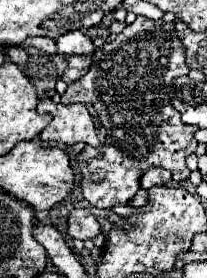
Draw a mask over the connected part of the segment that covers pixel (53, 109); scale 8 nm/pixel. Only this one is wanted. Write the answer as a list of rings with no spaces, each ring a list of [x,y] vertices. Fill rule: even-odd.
[[[43,97],[37,103],[39,113],[51,113],[53,121],[47,129],[43,129],[41,139],[45,141],[63,141],[67,145],[87,143],[91,147],[99,147],[97,129],[91,113],[81,103],[55,103],[51,97]]]

